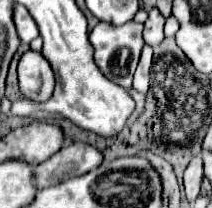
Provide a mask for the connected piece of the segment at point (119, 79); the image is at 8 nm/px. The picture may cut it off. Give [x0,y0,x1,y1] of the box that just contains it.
[89,22,145,88]

